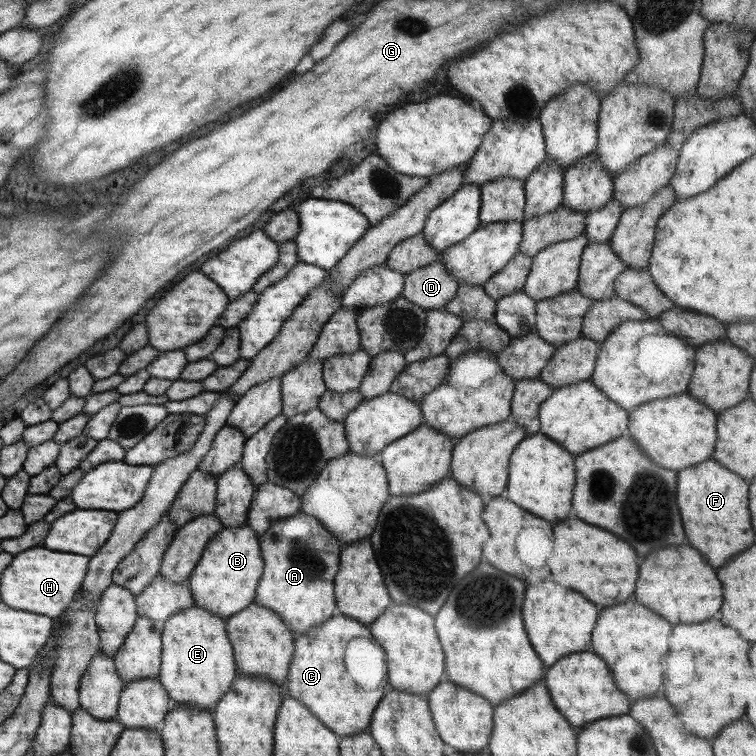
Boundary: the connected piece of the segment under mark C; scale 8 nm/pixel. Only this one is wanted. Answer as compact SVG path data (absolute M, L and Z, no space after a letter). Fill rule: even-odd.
M335 613L327 621L309 627L305 633L297 636L293 643L294 649L284 693L307 706L313 712L313 716L328 729L331 728L331 732L338 738L344 737L345 734L363 732L369 726L371 715L383 698L383 688L388 683L384 650L377 644L369 652L359 652L361 658L347 658L347 644L351 640L363 638L367 642L373 642L369 632L365 625L351 617ZM349 670L365 670L363 676L367 678L367 684L357 684L351 678Z

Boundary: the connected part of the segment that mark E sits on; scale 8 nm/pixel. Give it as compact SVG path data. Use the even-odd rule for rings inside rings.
M193 604L171 613L160 629L161 654L157 680L177 704L211 711L237 676L223 619Z

